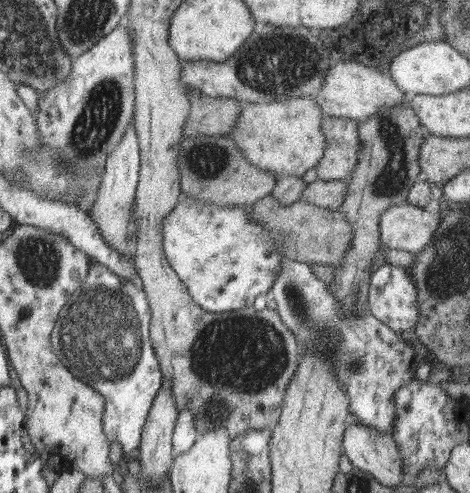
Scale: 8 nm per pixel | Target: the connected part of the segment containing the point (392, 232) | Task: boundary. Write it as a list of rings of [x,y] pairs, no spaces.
[[[407,203],[398,204],[390,207],[385,214],[381,215],[380,240],[390,249],[402,249],[402,251],[415,254],[420,253],[432,243],[440,222],[440,213],[429,213],[424,208]]]

